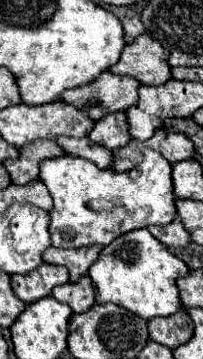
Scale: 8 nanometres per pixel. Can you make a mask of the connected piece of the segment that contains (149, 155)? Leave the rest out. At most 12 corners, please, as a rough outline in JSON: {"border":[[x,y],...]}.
{"border":[[39,164],[55,248],[107,246],[175,218],[171,164]]}

